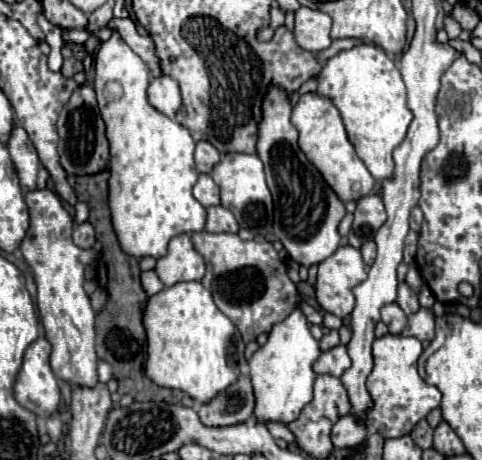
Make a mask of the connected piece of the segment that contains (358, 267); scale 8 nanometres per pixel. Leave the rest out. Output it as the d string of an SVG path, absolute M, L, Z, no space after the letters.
M345 245L339 247L331 257L319 263L315 295L321 309L347 317L355 307L353 287L365 281L365 263L361 259L359 249Z

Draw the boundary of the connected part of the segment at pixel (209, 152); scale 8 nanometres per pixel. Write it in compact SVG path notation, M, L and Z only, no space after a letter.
M199 141L195 147L195 169L199 173L211 173L219 157L221 157L219 151L209 141Z

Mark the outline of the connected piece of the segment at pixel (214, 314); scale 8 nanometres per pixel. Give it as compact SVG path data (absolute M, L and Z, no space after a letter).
M181 281L151 295L143 309L143 325L147 333L147 377L161 387L183 391L199 403L207 403L217 391L225 391L225 387L229 387L229 383L233 383L233 379L237 379L247 367L241 333L233 327L231 319L217 309L213 297L199 281Z

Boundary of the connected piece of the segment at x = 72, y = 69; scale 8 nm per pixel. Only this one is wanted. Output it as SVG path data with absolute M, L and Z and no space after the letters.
M63 45L61 53L63 53L63 67L61 67L61 73L63 73L65 77L73 77L77 71L83 71L83 63L75 57L75 53L73 53L73 49L71 49L69 45Z

